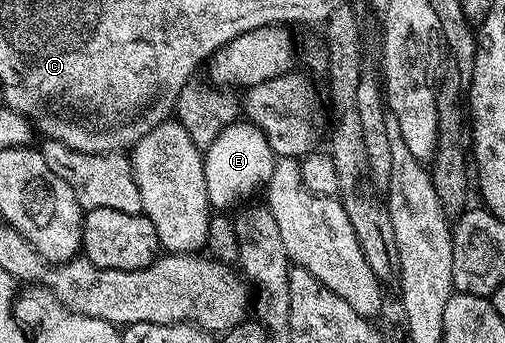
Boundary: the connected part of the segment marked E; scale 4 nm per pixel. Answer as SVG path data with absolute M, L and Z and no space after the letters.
M248 120L229 123L225 131L207 148L203 157L209 205L217 212L232 211L232 206L240 207L248 203L252 194L260 195L271 180L275 161L271 144L267 144L267 136L263 136L263 132Z

